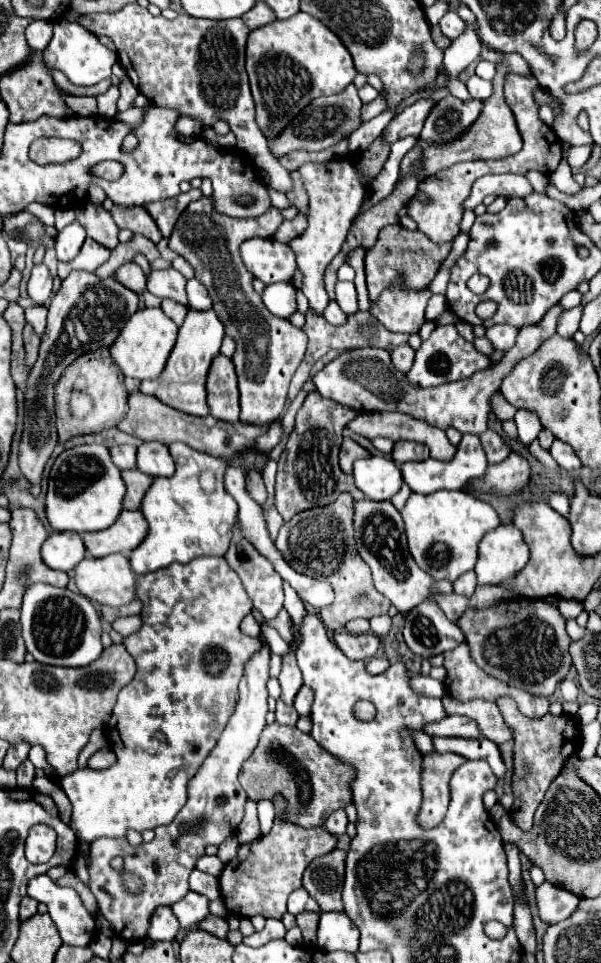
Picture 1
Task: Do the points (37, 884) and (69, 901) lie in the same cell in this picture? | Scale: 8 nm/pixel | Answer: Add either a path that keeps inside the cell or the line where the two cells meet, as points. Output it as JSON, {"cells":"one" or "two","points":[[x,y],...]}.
{"cells":"one","points":[[68,898]]}

